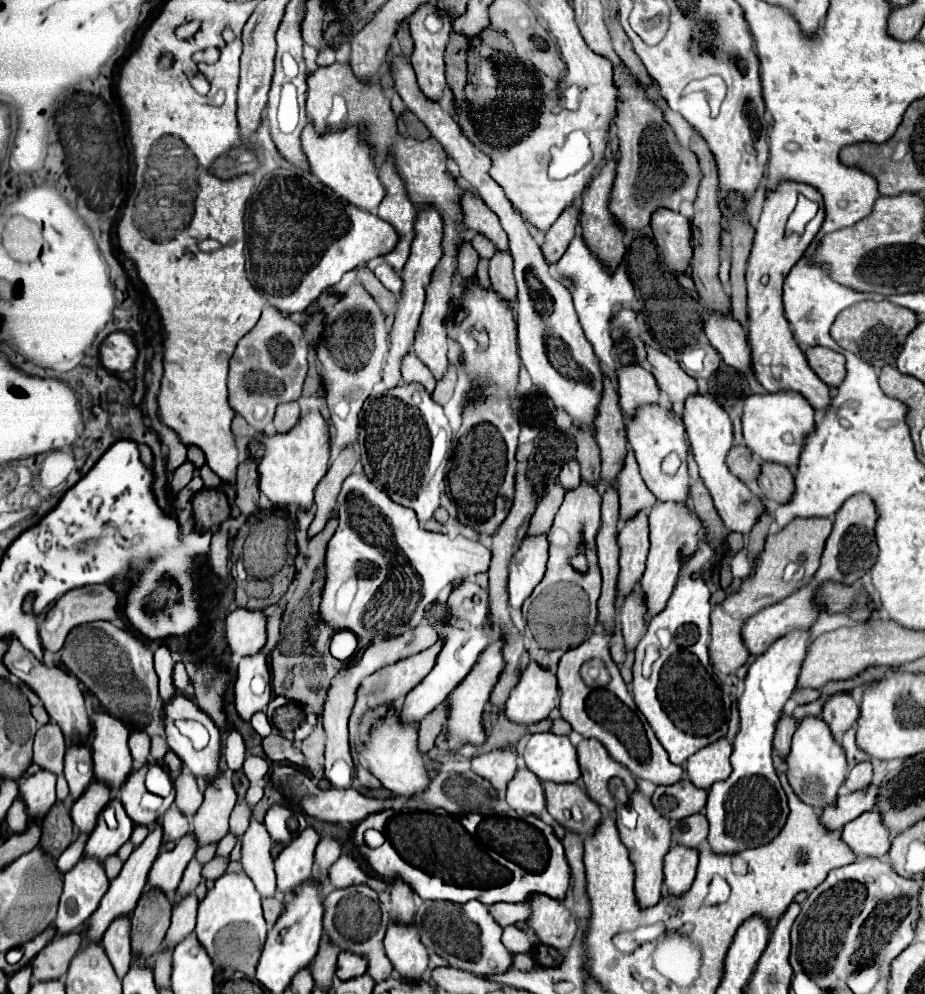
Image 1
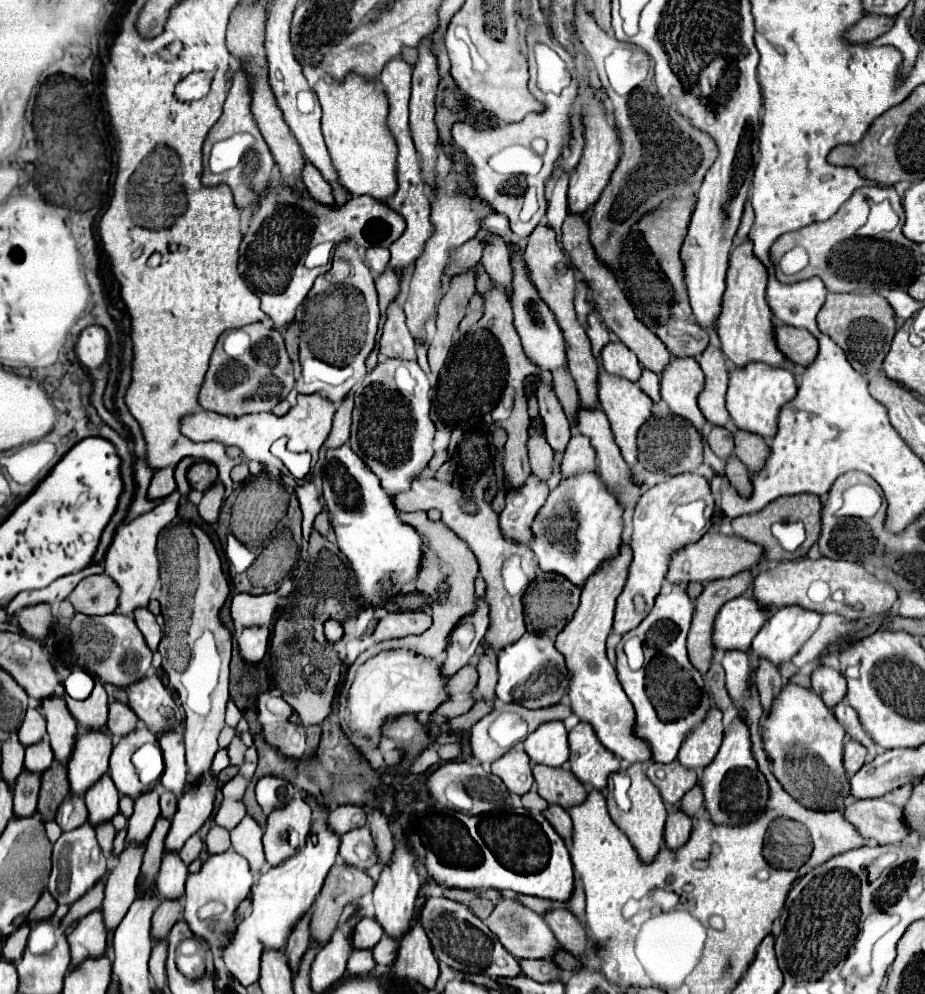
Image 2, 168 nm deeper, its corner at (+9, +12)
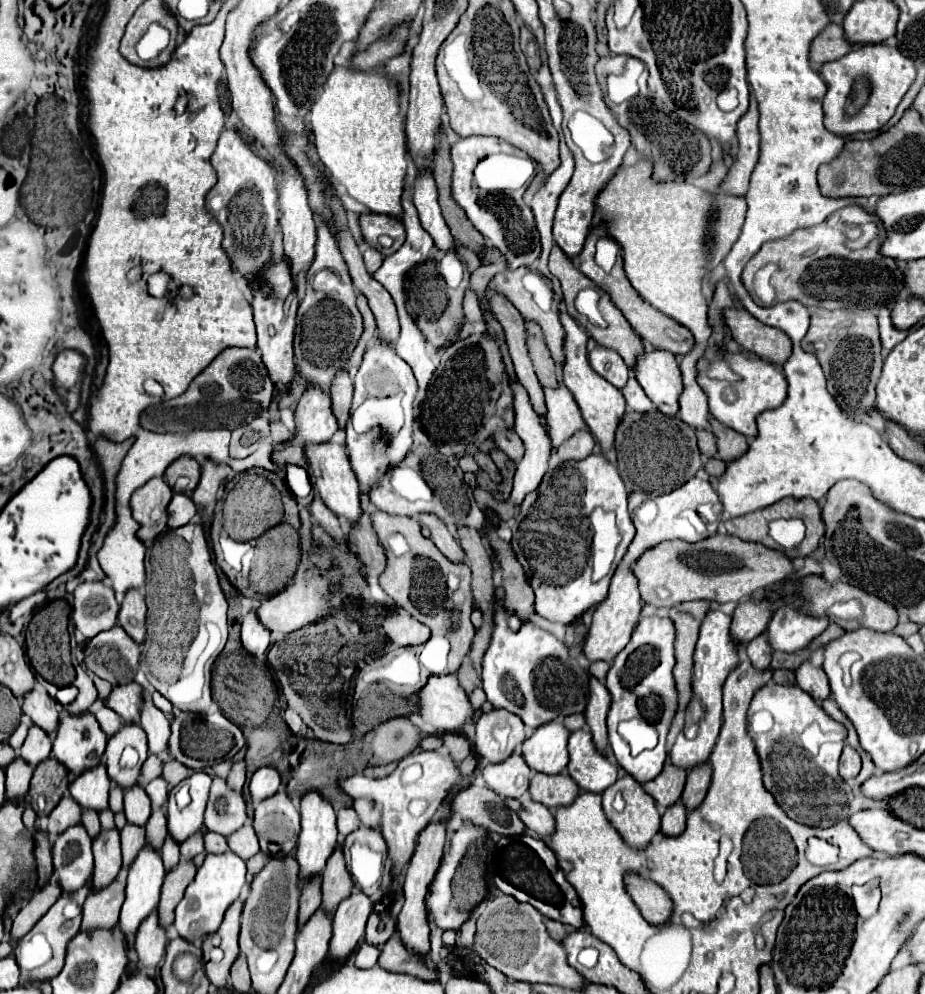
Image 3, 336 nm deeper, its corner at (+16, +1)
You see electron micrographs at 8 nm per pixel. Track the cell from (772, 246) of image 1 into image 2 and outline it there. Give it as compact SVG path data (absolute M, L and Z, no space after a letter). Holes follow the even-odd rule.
M745 239L729 259L727 269L727 289L723 295L723 311L717 321L717 335L723 345L723 353L737 365L745 367L749 363L765 363L773 367L787 367L785 355L777 347L775 325L771 309L767 307L765 287L767 287L767 267L755 257L751 239Z

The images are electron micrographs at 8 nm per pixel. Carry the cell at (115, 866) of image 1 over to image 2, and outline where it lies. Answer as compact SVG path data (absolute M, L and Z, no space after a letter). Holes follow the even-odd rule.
M103 823L97 829L97 841L101 845L101 851L105 857L109 857L113 853L113 839L115 839L115 829L111 823Z

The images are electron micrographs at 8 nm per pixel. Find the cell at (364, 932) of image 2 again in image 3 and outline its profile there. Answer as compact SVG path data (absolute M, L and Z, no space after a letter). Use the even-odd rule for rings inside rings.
M376 912L370 914L368 918L368 926L366 926L366 934L364 934L364 940L368 944L376 944L376 946L382 946L386 944L386 940L396 932L396 920L388 914L388 916L378 916Z

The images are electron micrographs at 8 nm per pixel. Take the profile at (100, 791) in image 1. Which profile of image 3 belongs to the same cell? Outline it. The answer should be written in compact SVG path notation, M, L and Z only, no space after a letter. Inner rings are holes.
M88 712L88 714L66 714L64 718L60 718L58 730L56 730L56 738L54 738L54 746L52 746L52 754L66 766L70 768L70 772L76 776L80 774L84 768L96 766L104 754L104 746L106 746L106 736L100 730L96 718ZM84 730L90 732L90 738L84 738Z

